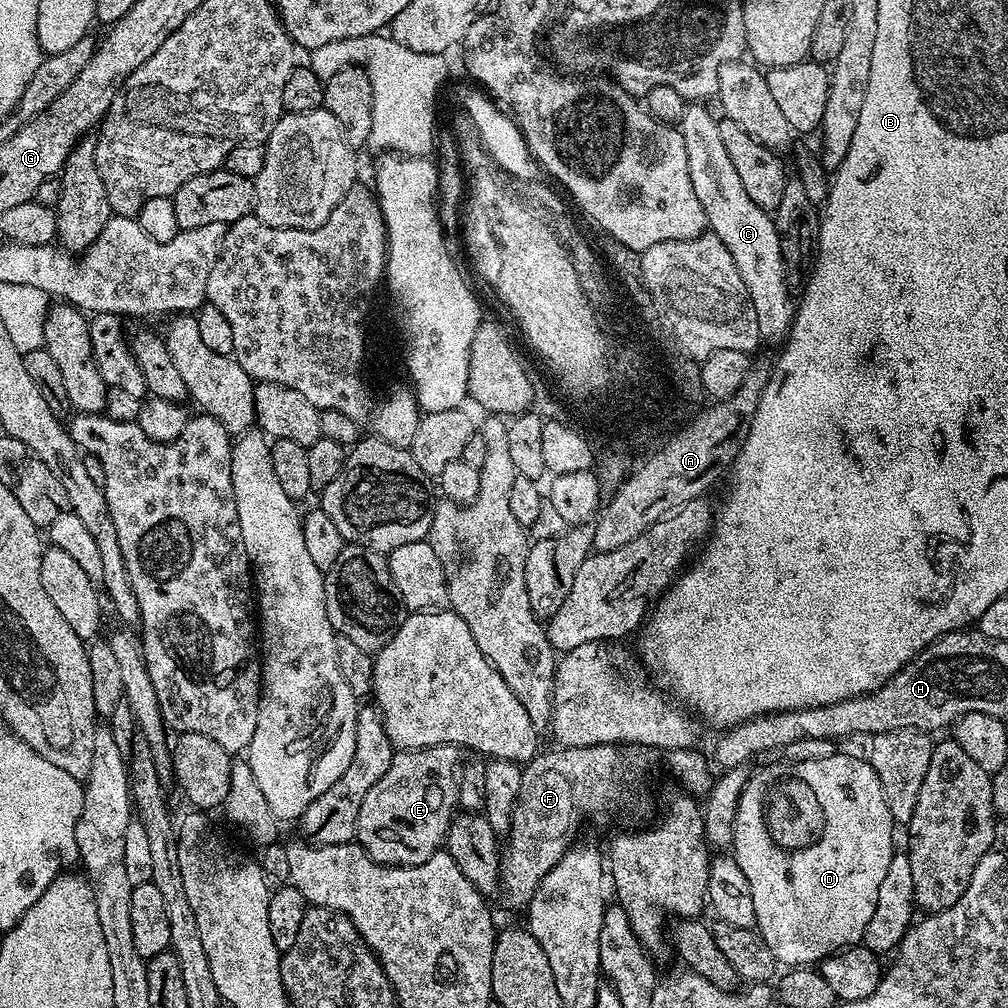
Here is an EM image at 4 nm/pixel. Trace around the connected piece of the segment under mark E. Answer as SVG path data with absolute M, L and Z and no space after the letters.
M452 744L393 753L389 770L362 800L356 823L357 843L372 860L396 867L420 865L443 847L459 805L461 762L461 751Z

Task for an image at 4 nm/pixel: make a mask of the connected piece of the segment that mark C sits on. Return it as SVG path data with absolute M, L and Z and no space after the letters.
M689 103L678 127L686 146L686 166L690 170L694 194L698 194L698 202L702 202L708 228L722 238L722 244L730 250L730 258L734 258L738 266L738 274L742 274L742 282L746 282L746 290L758 314L761 341L784 342L792 329L797 305L794 296L792 300L788 293L789 273L784 267L776 221L746 194L746 186L742 186L742 178L738 178L738 170L734 170L734 162L730 162L730 154L726 154L726 146L722 143L720 121L706 114L703 103Z

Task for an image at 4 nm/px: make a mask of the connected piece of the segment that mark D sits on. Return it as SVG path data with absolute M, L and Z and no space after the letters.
M837 754L830 758L818 758L797 764L777 762L769 768L756 768L751 773L738 802L737 817L734 818L732 826L730 855L742 870L742 874L746 874L746 882L750 882L750 894L754 898L756 915L755 927L781 965L812 966L832 953L840 951L841 948L856 946L863 941L866 922L870 922L874 914L874 902L878 902L878 886L882 883L882 877L886 875L886 869L890 867L894 855L892 828L894 829L894 821L886 806L886 798L882 794L882 782L878 782L878 774L874 774L867 759L860 757L859 760L856 756Z

